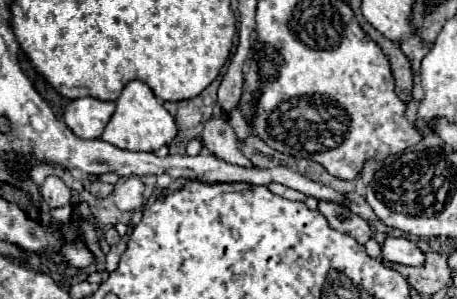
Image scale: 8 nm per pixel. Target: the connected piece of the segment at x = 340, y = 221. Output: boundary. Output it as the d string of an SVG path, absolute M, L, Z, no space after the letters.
M319 200L317 210L327 218L331 228L335 228L343 234L349 234L359 244L365 244L371 238L371 228L369 228L367 220L363 220L359 214L351 212L349 208L341 206L341 204L335 204L335 202Z

